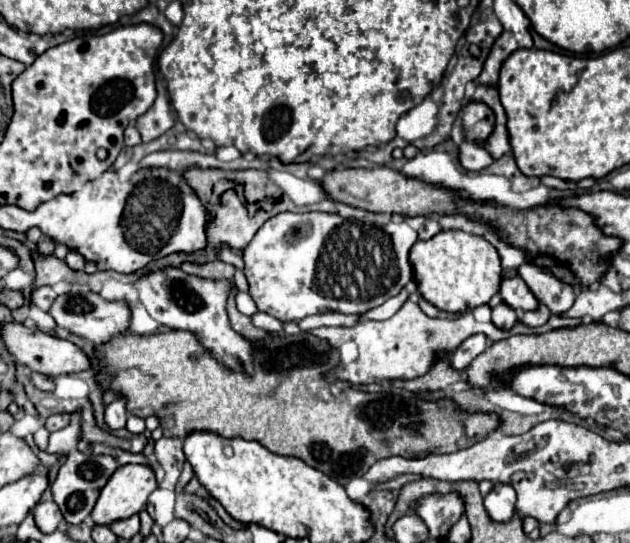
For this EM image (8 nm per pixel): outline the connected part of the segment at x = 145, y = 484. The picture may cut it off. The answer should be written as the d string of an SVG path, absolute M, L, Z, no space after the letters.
M145 465L119 467L103 487L91 519L95 525L111 525L129 519L147 505L147 497L157 489L155 473Z

